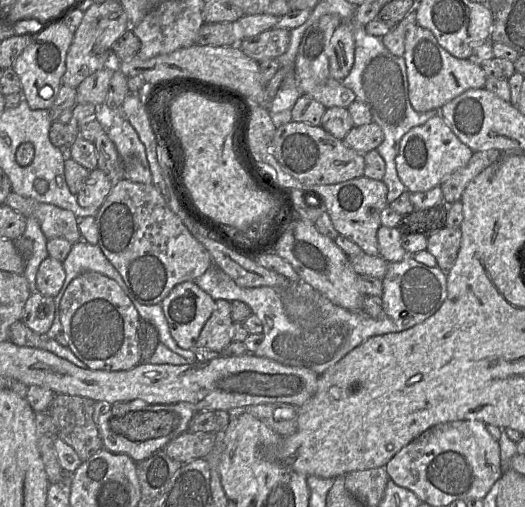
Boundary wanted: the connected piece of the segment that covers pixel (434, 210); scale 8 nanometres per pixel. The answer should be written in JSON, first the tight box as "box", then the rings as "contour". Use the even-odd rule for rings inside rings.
{"box":[398,203,448,237],"contour":[[[439,203],[429,208],[414,209],[411,213],[403,215],[398,229],[402,235],[423,234],[426,237],[446,226],[448,205]]]}

